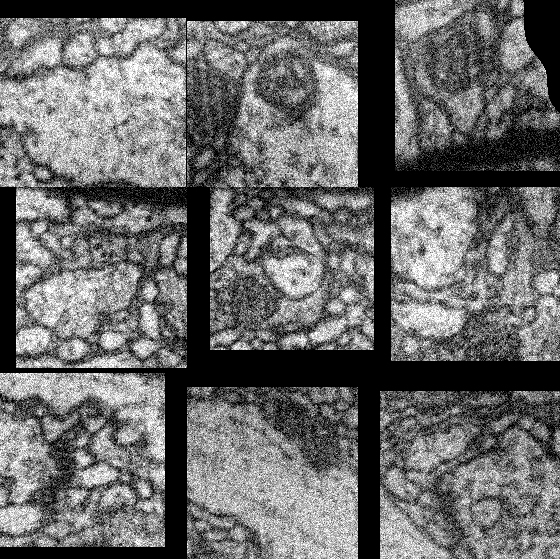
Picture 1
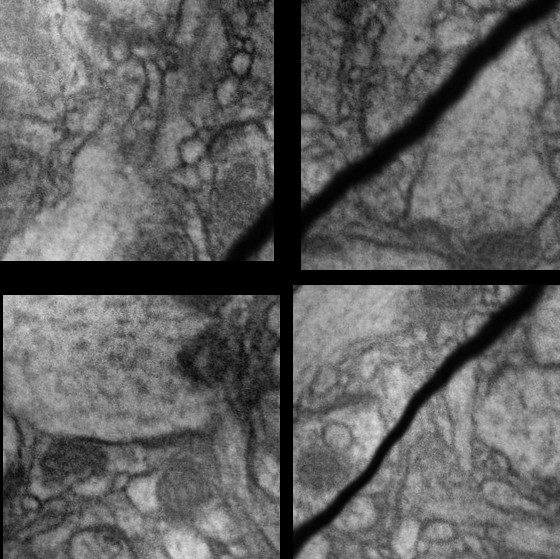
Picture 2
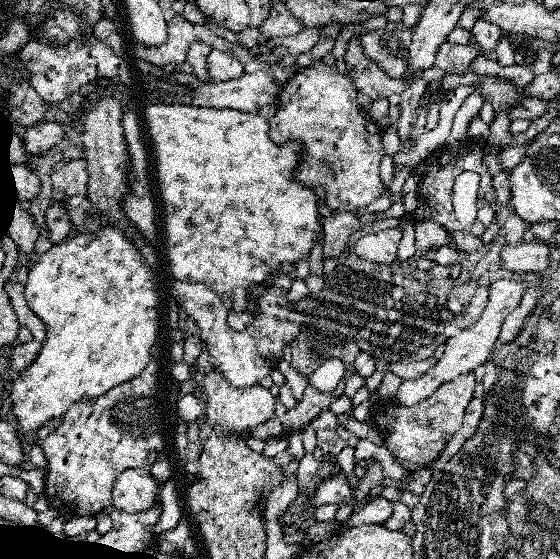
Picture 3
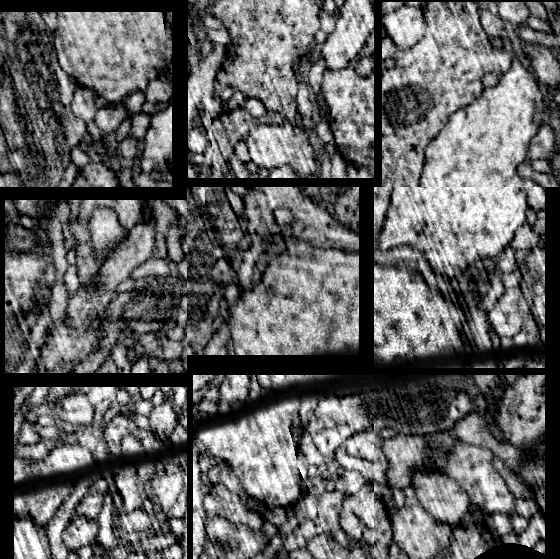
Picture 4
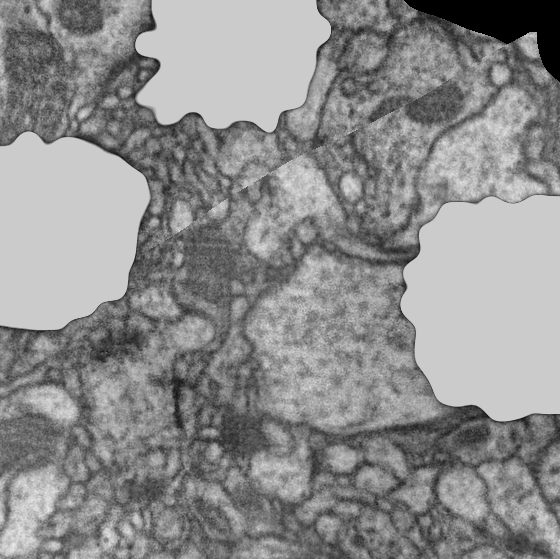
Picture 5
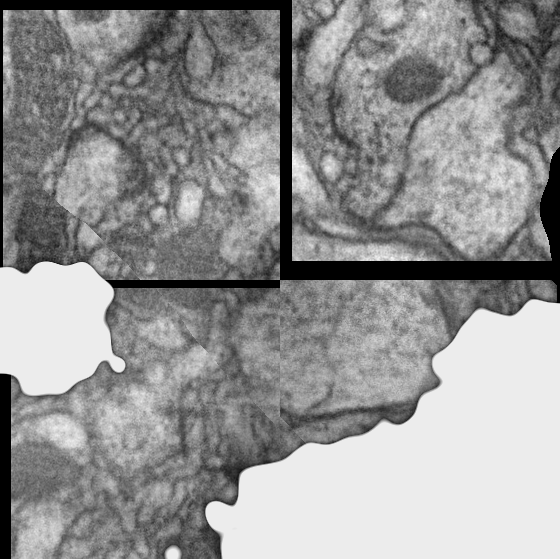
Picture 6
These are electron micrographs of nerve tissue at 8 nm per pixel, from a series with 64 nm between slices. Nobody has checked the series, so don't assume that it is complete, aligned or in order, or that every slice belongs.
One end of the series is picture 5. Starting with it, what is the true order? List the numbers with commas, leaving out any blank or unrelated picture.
5, 6, 3, 4, 2, 1

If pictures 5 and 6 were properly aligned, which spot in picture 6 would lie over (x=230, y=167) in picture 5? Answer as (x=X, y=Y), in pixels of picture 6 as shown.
(x=237, y=155)

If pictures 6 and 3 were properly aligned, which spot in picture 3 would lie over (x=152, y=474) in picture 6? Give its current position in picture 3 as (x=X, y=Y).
(x=458, y=141)

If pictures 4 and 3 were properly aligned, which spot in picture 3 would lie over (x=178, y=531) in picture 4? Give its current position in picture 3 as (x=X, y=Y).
(x=435, y=76)

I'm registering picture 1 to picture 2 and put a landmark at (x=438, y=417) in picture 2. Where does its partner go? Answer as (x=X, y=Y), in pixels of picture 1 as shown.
(x=477, y=342)

